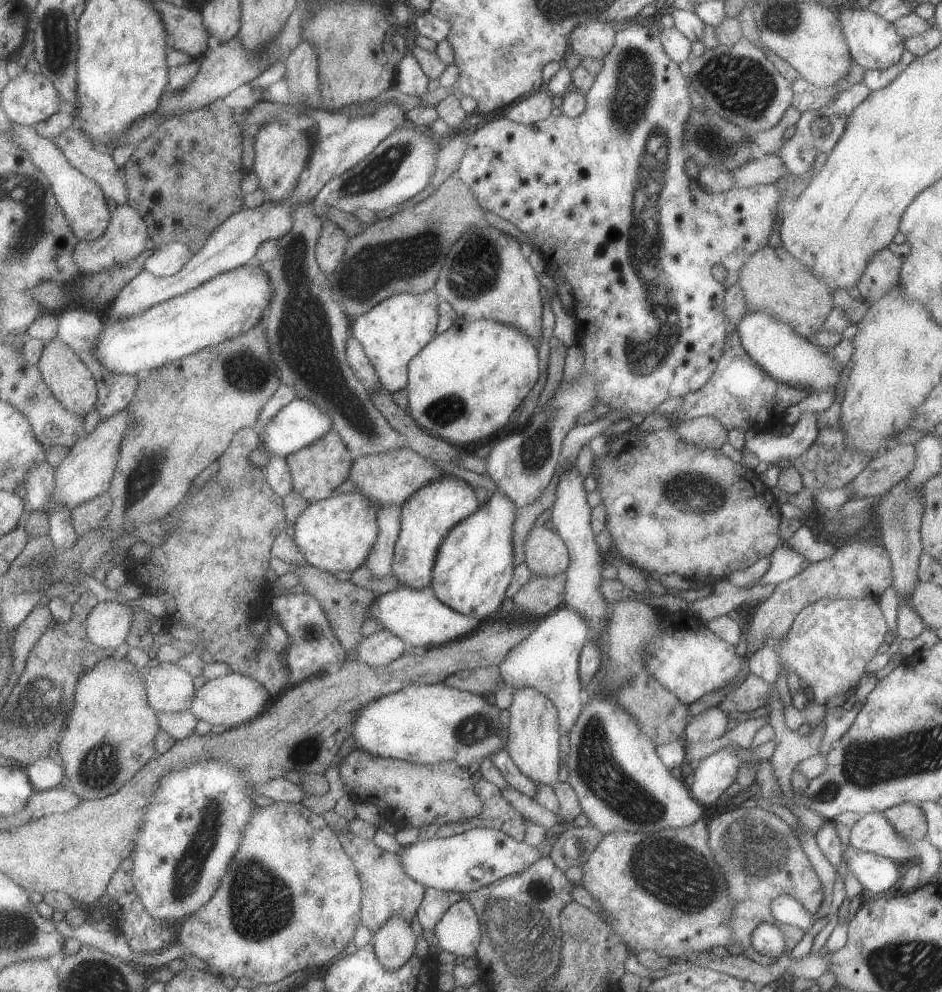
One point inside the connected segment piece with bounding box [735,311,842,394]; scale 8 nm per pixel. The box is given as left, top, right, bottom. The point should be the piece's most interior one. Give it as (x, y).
(787, 357)

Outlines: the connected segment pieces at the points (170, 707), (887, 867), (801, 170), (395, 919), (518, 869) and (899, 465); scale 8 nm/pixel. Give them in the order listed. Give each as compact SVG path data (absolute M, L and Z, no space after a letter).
M159 663L146 670L148 699L153 708L168 713L182 713L192 708L195 693L198 691L193 684L194 676L185 668L175 663Z
M843 846L847 872L851 872L863 889L872 893L883 892L902 878L904 866L881 855Z
M860 82L854 84L848 90L838 90L837 98L829 105L814 111L802 112L794 124L795 131L793 136L782 141L782 145L775 155L781 159L781 162L791 174L803 175L810 169L810 165L813 165L813 158L817 154L820 152L827 154L835 146L835 143L845 130L849 115L870 92L867 85Z
M393 915L374 933L377 956L388 969L402 967L415 954L417 934L414 924L404 916Z
M481 827L458 835L437 836L426 841L420 840L415 844L405 846L399 856L404 864L405 872L413 877L413 880L427 888L433 887L442 891L456 892L460 897L463 894L478 891L480 888L493 884L506 876L521 874L541 859L549 857L549 855L541 854L536 846L530 845L518 834L508 833L501 829L482 829Z
M911 443L895 444L893 448L875 456L845 486L852 492L851 499L883 495L914 469L915 459L916 448Z

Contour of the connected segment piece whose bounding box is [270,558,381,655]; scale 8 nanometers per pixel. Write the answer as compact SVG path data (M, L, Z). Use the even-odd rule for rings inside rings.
M271 558L270 568L274 570L278 576L283 576L283 574L287 574L287 572L294 572L299 576L300 583L306 588L305 592L318 598L323 608L328 612L328 617L335 629L337 638L339 638L341 644L344 645L348 654L355 655L358 646L364 639L363 634L361 634L363 624L365 624L367 618L372 616L372 606L381 595L374 590L361 588L351 580L338 580L332 572L324 571L313 565L300 567L299 565L294 565L293 563L281 559Z

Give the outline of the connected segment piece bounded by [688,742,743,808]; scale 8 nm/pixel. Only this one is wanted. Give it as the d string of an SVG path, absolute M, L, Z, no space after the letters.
M733 742L727 744L693 765L693 782L688 789L690 795L705 808L713 806L722 792L735 780L743 755L742 752L733 754L733 746Z

